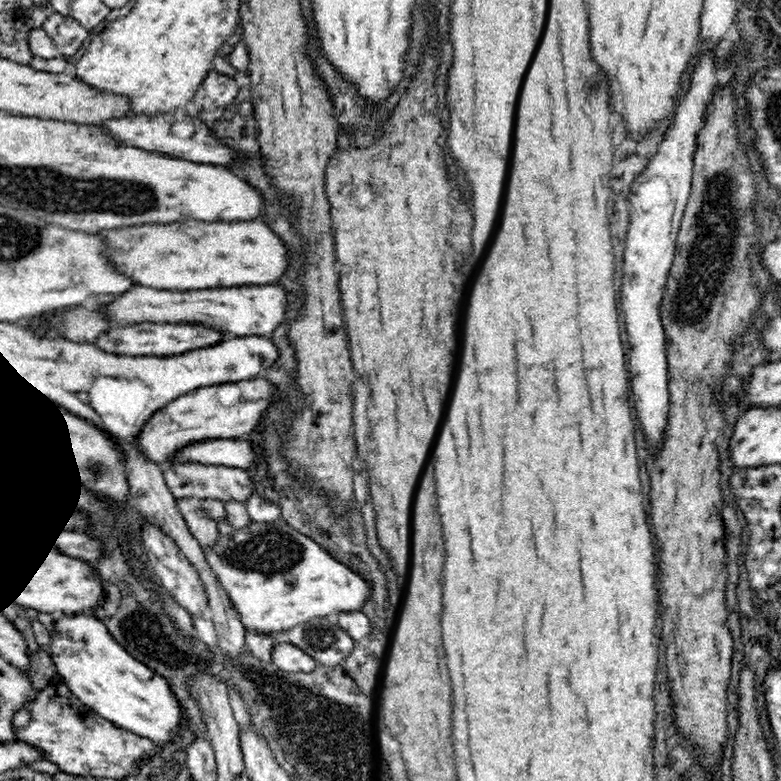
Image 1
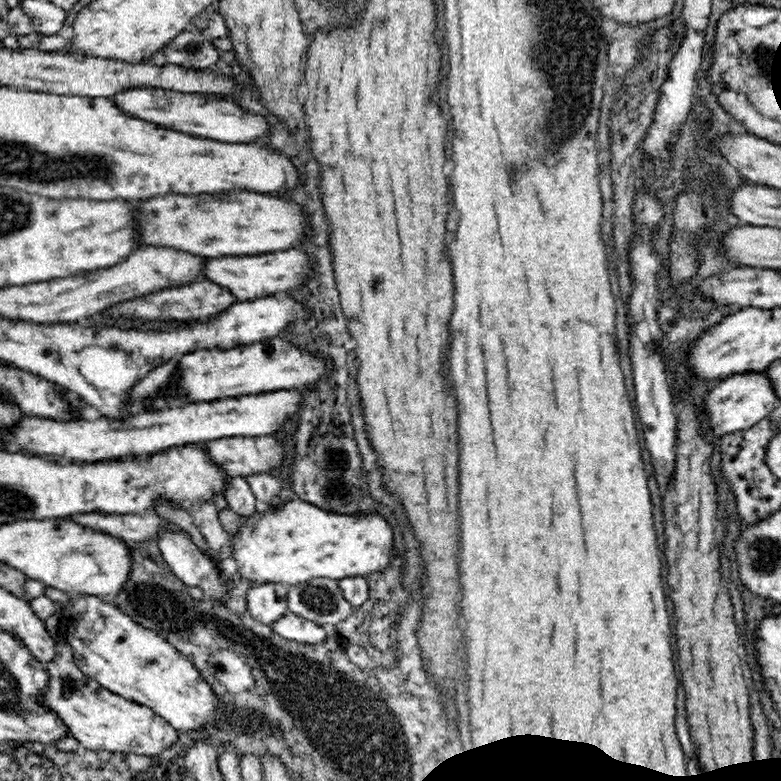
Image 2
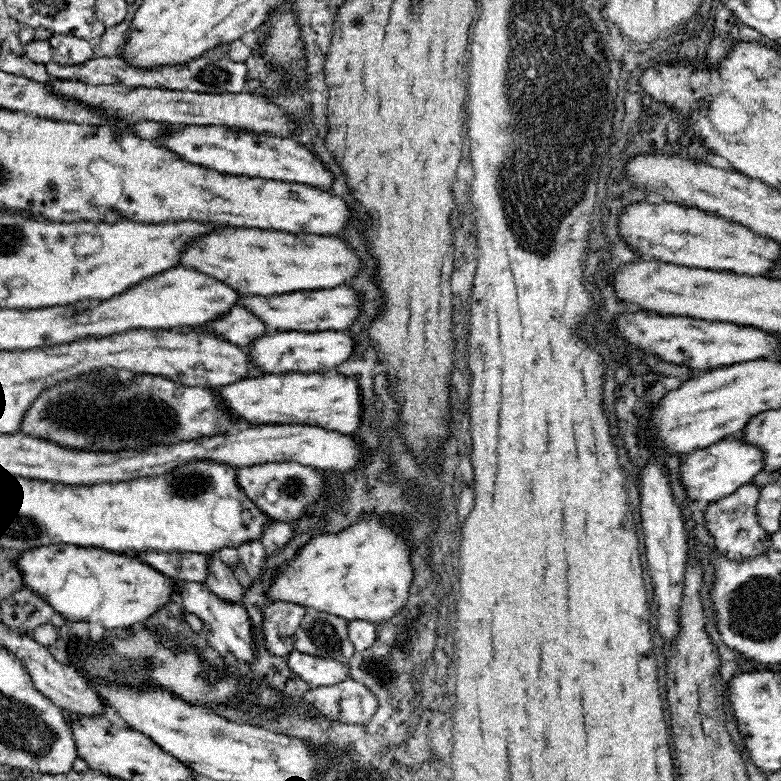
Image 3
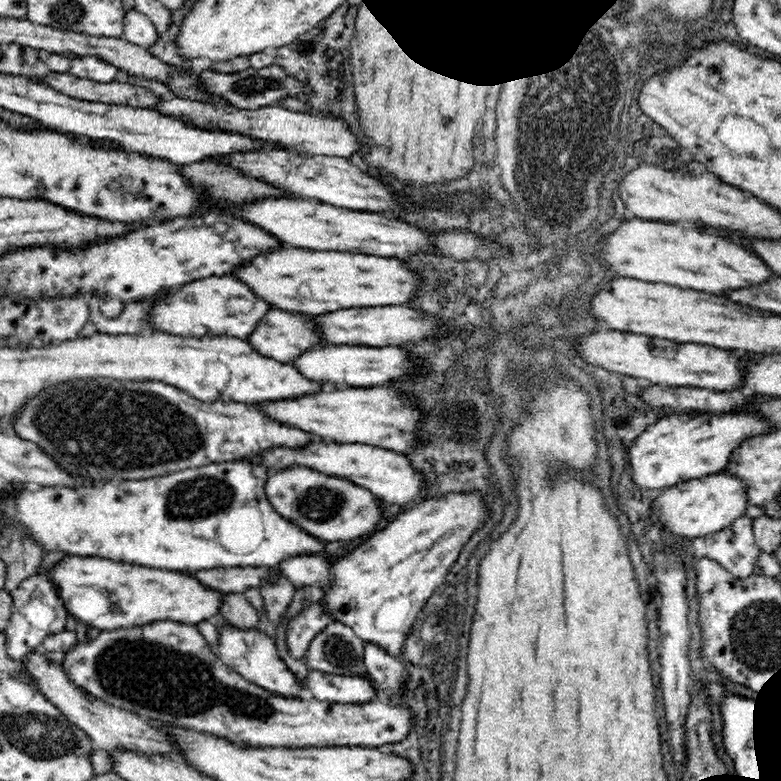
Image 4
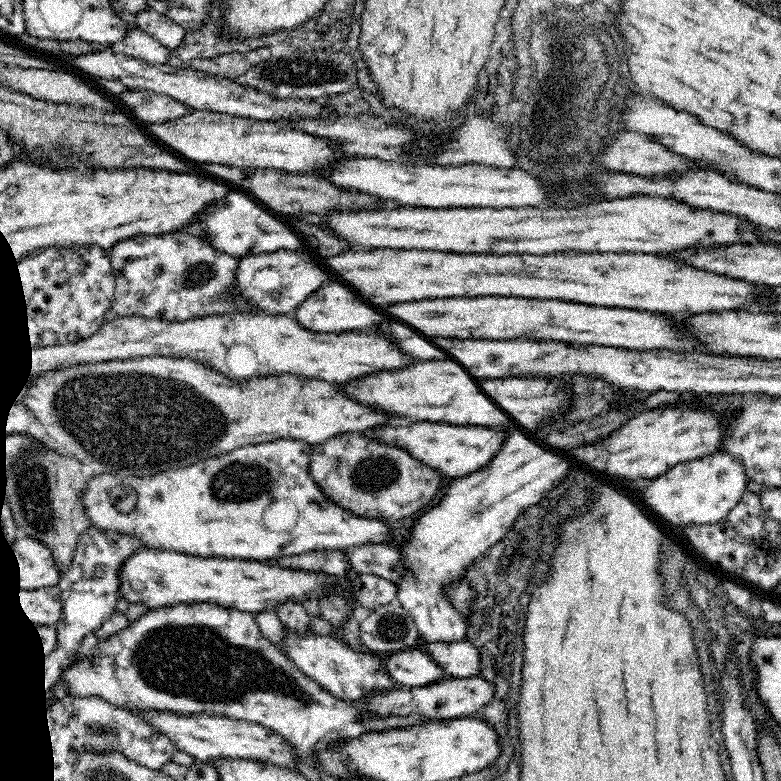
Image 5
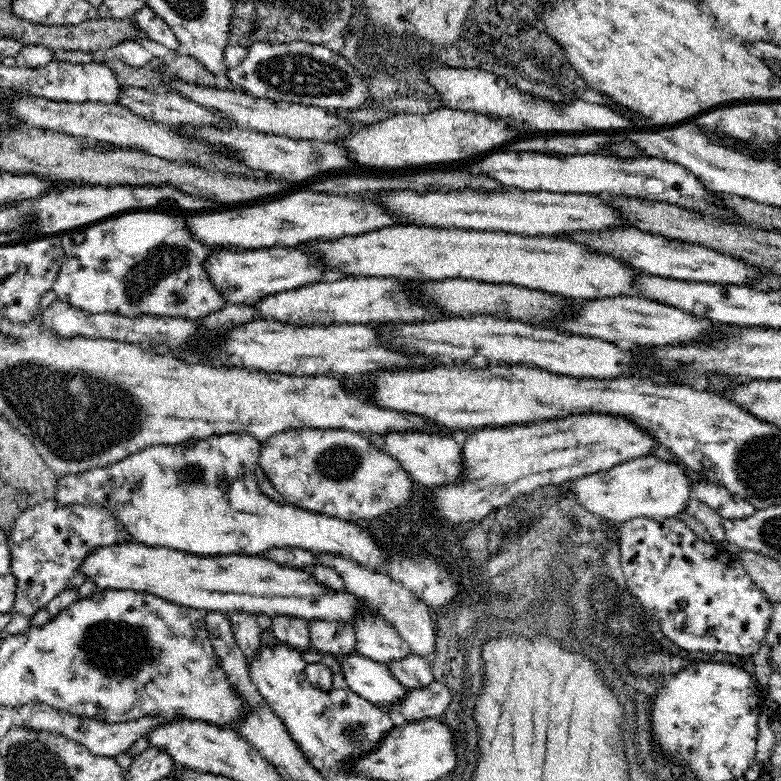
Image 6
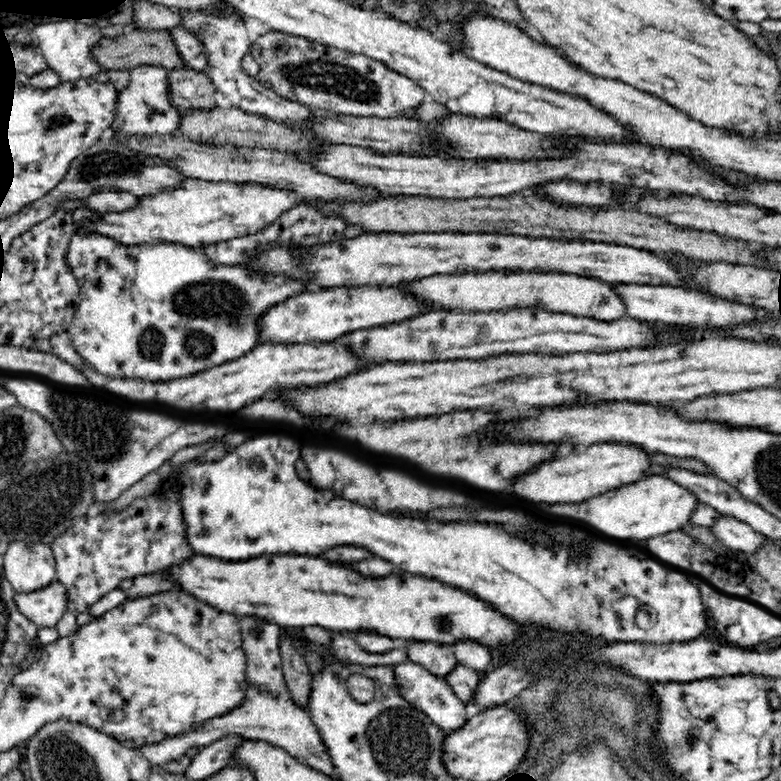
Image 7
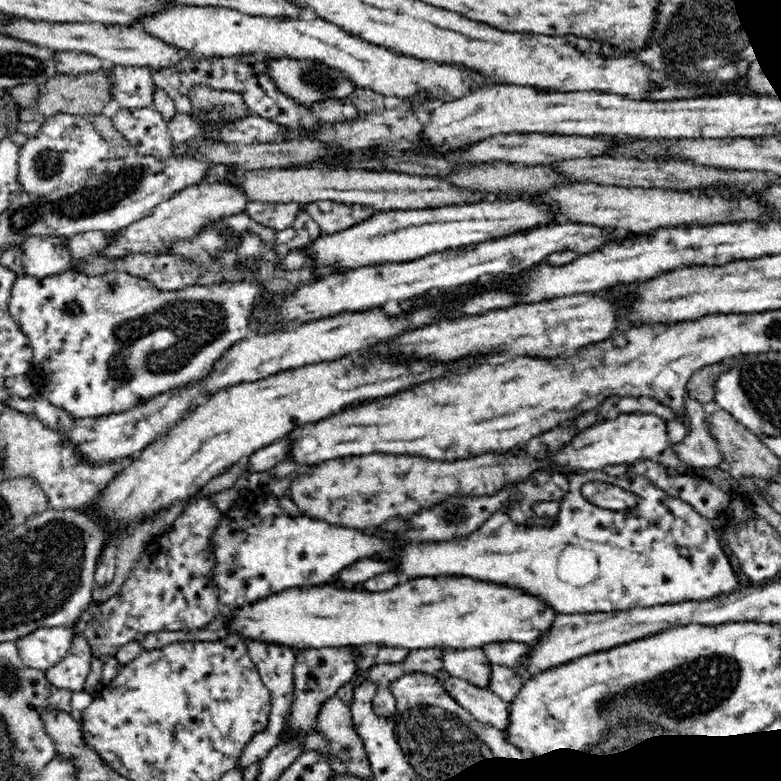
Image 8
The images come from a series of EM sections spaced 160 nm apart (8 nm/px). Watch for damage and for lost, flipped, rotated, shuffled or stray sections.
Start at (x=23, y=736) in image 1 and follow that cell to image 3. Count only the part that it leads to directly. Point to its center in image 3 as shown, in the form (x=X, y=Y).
(x=125, y=754)

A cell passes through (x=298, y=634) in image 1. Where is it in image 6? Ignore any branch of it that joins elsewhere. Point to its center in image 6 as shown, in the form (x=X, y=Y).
(x=334, y=639)

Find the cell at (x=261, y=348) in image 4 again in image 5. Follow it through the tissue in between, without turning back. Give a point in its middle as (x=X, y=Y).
(x=335, y=308)

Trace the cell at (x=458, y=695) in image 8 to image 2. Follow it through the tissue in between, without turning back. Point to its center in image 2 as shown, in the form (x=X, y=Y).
(x=291, y=627)

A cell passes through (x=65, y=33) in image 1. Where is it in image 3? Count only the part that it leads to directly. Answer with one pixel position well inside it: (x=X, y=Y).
(x=68, y=50)

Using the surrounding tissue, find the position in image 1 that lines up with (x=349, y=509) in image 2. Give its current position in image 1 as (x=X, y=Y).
(x=361, y=548)

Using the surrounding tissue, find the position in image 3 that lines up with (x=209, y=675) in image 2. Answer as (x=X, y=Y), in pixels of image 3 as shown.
(x=203, y=706)

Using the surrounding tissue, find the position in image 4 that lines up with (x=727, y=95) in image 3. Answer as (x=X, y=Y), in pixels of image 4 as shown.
(x=749, y=120)

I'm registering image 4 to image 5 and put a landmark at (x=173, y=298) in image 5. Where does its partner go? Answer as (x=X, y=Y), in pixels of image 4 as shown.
(x=142, y=312)

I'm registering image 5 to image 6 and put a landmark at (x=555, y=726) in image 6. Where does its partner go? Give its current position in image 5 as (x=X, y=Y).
(x=618, y=709)

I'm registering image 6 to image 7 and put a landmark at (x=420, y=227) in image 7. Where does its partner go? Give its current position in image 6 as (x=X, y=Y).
(x=399, y=190)

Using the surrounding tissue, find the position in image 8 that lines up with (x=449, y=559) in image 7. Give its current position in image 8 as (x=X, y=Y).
(x=450, y=563)

